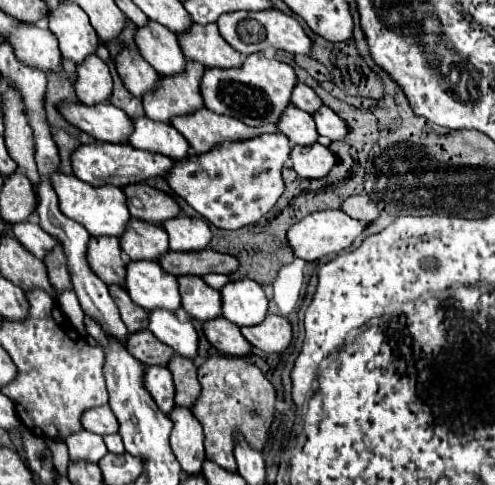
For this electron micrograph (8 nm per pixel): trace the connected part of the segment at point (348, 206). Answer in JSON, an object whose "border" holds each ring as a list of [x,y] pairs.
{"border":[[[364,193],[362,195],[354,195],[354,197],[348,197],[342,207],[340,207],[346,215],[350,215],[352,219],[358,219],[362,223],[372,223],[376,217],[378,217],[378,209],[374,205],[374,201],[370,201],[370,197],[366,197]]]}

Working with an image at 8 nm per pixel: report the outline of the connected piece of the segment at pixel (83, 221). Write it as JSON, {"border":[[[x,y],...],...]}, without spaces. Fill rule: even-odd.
{"border":[[[56,171],[50,175],[50,183],[52,183],[52,189],[58,193],[58,205],[60,205],[60,211],[78,221],[80,225],[84,225],[88,229],[90,235],[94,237],[100,237],[100,235],[122,235],[124,229],[126,229],[126,223],[130,219],[130,213],[128,213],[128,205],[126,205],[126,197],[124,193],[114,187],[114,185],[102,185],[102,187],[94,187],[90,183],[84,183],[80,181],[78,177],[74,175],[66,175],[62,171]]]}

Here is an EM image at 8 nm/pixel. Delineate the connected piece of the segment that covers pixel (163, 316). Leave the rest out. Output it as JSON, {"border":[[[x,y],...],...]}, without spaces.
{"border":[[[154,309],[148,313],[148,329],[168,347],[174,349],[174,353],[182,357],[196,357],[198,351],[198,335],[190,321],[180,321],[176,313]]]}

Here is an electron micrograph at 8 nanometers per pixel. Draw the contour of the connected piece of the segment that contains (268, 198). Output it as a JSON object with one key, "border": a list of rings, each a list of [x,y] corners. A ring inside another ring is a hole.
{"border":[[[262,133],[244,141],[226,141],[194,161],[180,159],[164,173],[170,189],[218,229],[236,231],[266,215],[284,191],[282,167],[290,157],[290,141],[282,133]]]}

